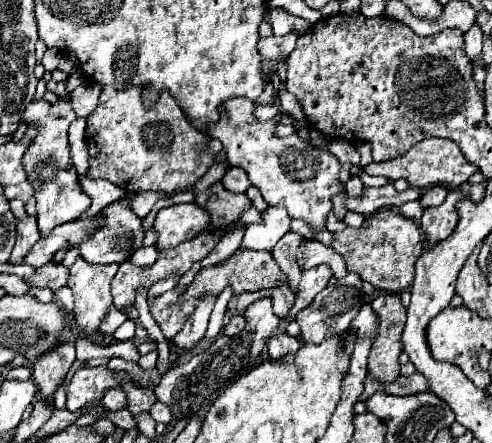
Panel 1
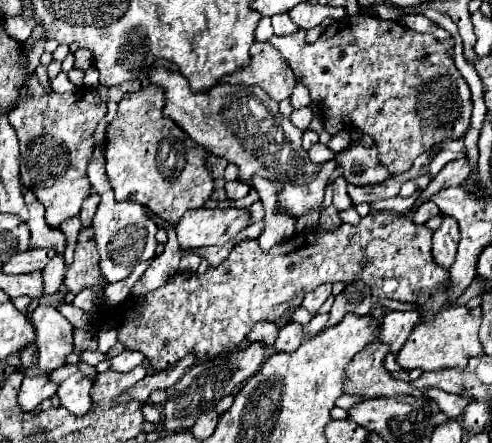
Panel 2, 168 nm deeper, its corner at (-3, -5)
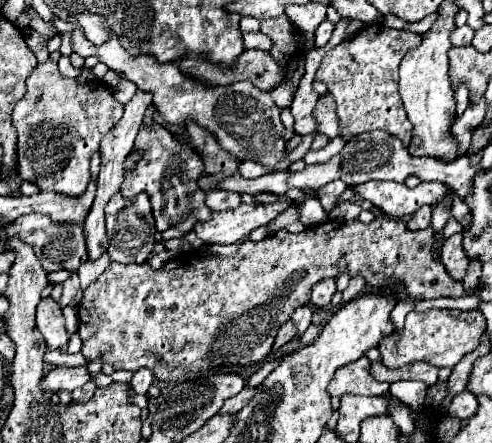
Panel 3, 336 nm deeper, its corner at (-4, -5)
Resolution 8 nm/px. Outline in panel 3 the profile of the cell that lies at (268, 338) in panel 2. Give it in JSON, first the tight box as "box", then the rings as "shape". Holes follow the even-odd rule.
{"box":[273,320,295,352],"shape":[[[291,320],[289,322],[285,322],[281,328],[279,328],[279,332],[277,332],[277,340],[273,342],[273,352],[275,350],[279,350],[283,344],[287,344],[289,340],[293,340],[295,338],[295,326],[291,324]]]}

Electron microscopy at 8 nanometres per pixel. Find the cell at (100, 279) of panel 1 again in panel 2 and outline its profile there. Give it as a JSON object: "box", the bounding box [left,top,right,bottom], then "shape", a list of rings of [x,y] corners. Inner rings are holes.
{"box":[64,224,106,294],"shape":[[[92,224],[82,226],[80,236],[78,236],[78,244],[76,244],[76,252],[74,252],[74,262],[66,272],[64,284],[70,292],[78,294],[80,290],[88,288],[88,286],[104,286],[106,280],[104,276],[100,276],[98,270],[98,250],[96,250],[96,240],[94,240],[94,230]]]}

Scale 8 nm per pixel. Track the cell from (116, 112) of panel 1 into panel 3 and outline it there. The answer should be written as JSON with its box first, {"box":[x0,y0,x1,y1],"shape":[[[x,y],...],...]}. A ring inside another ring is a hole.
{"box":[121,104,211,232],"shape":[[[151,104],[149,112],[145,112],[145,124],[141,124],[137,140],[133,144],[133,148],[141,148],[141,160],[137,162],[137,168],[133,168],[133,172],[125,172],[121,194],[125,194],[127,200],[133,200],[137,194],[147,192],[159,232],[165,232],[167,228],[191,232],[197,220],[205,222],[211,218],[211,210],[205,204],[205,192],[201,192],[201,186],[197,184],[203,172],[203,162],[197,152],[181,140],[181,136],[173,136],[173,132],[157,124],[153,116],[155,106]]]}

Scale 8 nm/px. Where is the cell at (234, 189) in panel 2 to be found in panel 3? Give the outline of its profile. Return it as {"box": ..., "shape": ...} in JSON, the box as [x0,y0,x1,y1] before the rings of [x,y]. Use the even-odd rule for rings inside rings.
{"box":[205,190,241,210],"shape":[[[213,190],[213,192],[207,192],[205,202],[209,204],[211,210],[229,210],[241,204],[241,194],[229,192],[229,190]]]}

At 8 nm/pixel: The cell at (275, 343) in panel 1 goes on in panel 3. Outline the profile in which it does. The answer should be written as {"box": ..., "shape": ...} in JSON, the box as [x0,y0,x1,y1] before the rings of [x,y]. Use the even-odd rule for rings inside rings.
{"box":[291,304,313,338],"shape":[[[309,304],[299,306],[299,308],[293,312],[291,320],[293,320],[295,328],[297,328],[297,338],[301,338],[301,334],[303,334],[303,332],[307,330],[307,326],[311,324],[311,314],[313,314],[313,310],[311,310]]]}

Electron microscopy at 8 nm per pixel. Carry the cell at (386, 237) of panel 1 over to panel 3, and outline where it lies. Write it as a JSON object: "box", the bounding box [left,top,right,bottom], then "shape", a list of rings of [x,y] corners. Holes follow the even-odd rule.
{"box":[79,216,471,382],"shape":[[[379,216],[365,224],[361,220],[349,222],[325,222],[313,228],[305,228],[285,238],[263,238],[259,242],[243,242],[239,252],[229,258],[201,258],[195,250],[177,254],[163,268],[153,270],[149,264],[119,264],[111,262],[107,270],[83,292],[79,304],[79,338],[83,340],[81,352],[93,360],[99,354],[103,362],[109,362],[115,370],[139,370],[147,366],[157,380],[181,382],[185,374],[241,364],[249,366],[263,360],[275,340],[277,328],[285,324],[291,314],[309,302],[311,288],[323,278],[337,278],[339,274],[363,276],[365,282],[379,292],[389,282],[403,286],[405,294],[413,300],[431,300],[439,296],[461,298],[471,294],[463,282],[453,280],[435,252],[435,232],[425,228],[421,232],[409,232],[403,220],[391,216]]]}

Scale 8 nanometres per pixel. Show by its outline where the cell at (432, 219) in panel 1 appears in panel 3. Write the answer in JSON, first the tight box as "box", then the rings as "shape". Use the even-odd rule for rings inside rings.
{"box":[441,234,469,280],"shape":[[[453,234],[451,238],[445,238],[441,246],[441,262],[445,264],[453,280],[463,280],[469,264],[469,256],[465,256],[461,240],[463,240],[463,234]]]}

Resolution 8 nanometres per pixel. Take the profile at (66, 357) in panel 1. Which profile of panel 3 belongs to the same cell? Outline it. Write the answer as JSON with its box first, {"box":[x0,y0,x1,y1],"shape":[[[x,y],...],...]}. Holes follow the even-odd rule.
{"box":[37,298,69,350],"shape":[[[43,298],[39,302],[37,328],[43,334],[49,350],[57,350],[69,340],[69,334],[65,330],[65,316],[61,312],[61,306],[53,298]]]}

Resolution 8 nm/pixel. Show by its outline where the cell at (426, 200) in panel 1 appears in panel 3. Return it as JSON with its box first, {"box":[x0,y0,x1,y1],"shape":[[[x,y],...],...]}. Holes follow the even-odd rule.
{"box":[407,206,431,230],"shape":[[[425,206],[425,208],[419,208],[411,220],[407,220],[407,228],[409,230],[423,230],[431,224],[431,206]]]}

